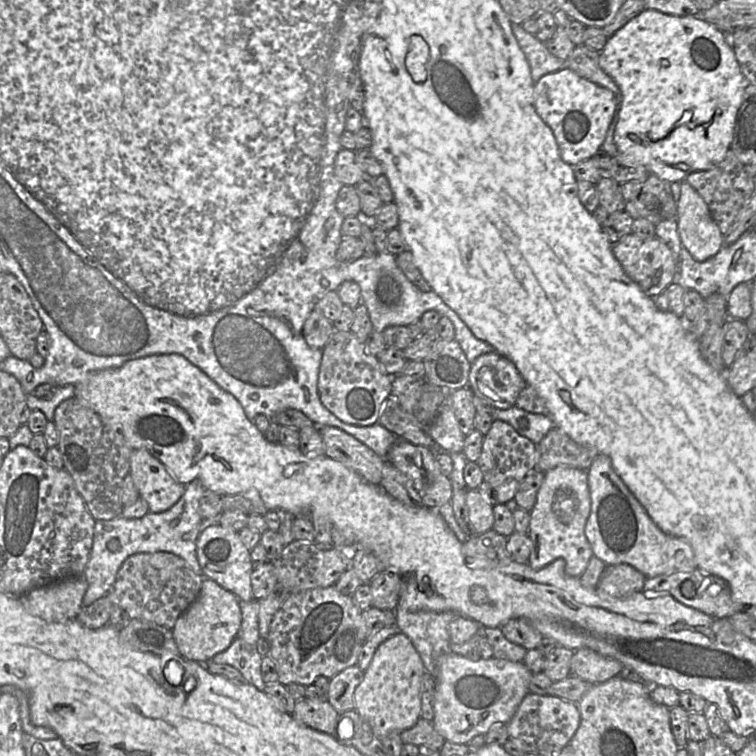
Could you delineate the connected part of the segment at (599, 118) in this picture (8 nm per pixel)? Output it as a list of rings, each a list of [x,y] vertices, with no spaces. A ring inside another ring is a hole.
[[[570,68],[545,74],[534,84],[536,113],[552,132],[560,157],[570,166],[596,154],[618,105],[619,100],[612,91],[581,77]]]

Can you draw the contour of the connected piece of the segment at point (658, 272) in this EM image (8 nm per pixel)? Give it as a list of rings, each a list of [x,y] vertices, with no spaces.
[[[629,234],[612,245],[612,252],[626,275],[651,298],[659,296],[678,277],[678,261],[669,247],[658,237]]]

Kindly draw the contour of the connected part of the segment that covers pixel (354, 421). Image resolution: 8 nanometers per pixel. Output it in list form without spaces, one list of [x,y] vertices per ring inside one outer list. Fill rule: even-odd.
[[[335,331],[322,350],[322,360],[318,378],[318,392],[322,404],[344,423],[356,426],[372,426],[379,421],[383,404],[391,395],[392,376],[382,368],[377,357],[369,354],[364,341],[351,331]]]

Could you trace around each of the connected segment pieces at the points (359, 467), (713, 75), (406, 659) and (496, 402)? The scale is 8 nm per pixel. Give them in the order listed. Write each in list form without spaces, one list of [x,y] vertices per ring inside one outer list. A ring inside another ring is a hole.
[[[333,426],[317,427],[325,455],[355,471],[365,481],[380,485],[385,459],[354,436]]]
[[[645,9],[608,38],[600,52],[599,63],[621,90],[619,120],[614,131],[614,141],[621,154],[633,157],[651,174],[668,182],[681,182],[692,172],[710,170],[725,158],[733,140],[737,112],[742,103],[744,90],[751,83],[744,77],[740,69],[734,50],[729,44],[728,36],[715,25],[694,15],[674,16],[653,9]]]
[[[401,631],[377,648],[362,681],[354,691],[354,710],[369,724],[377,738],[411,728],[421,718],[422,680],[426,672],[413,642]]]
[[[496,351],[480,355],[471,364],[468,387],[495,408],[513,407],[526,386],[515,364]]]

